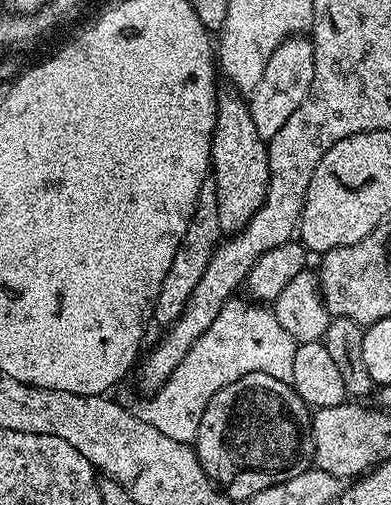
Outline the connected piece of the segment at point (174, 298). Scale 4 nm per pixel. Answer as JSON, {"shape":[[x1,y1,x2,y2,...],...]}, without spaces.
{"shape":[[207,178,204,186,200,186,200,194,196,202,196,210,188,222,188,230,180,242,180,250,173,252,172,266,168,266,168,274,164,274,164,282,156,298,153,323,169,326,180,318,184,306,188,306,188,298,192,298,192,290,196,290,196,282,204,278,204,270,208,270,208,262,212,262,212,254,223,239,220,230,220,214,216,202,216,182]]}

